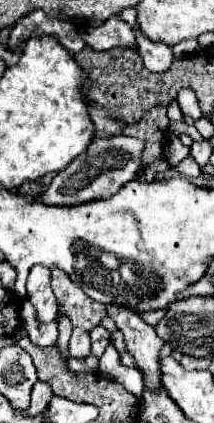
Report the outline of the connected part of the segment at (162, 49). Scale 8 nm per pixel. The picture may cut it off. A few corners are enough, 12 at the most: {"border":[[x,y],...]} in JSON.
{"border":[[134,26],[136,44],[150,72],[164,72],[172,64],[172,50],[152,42]]}

